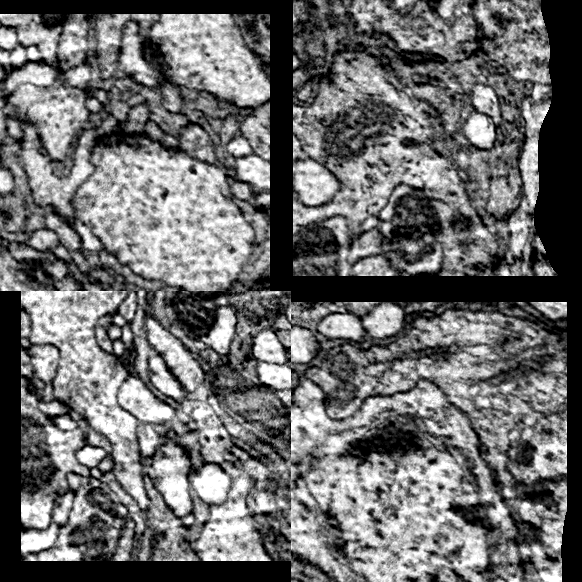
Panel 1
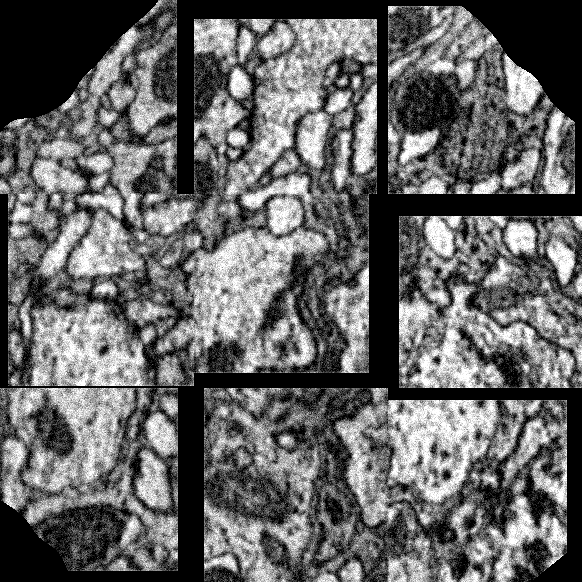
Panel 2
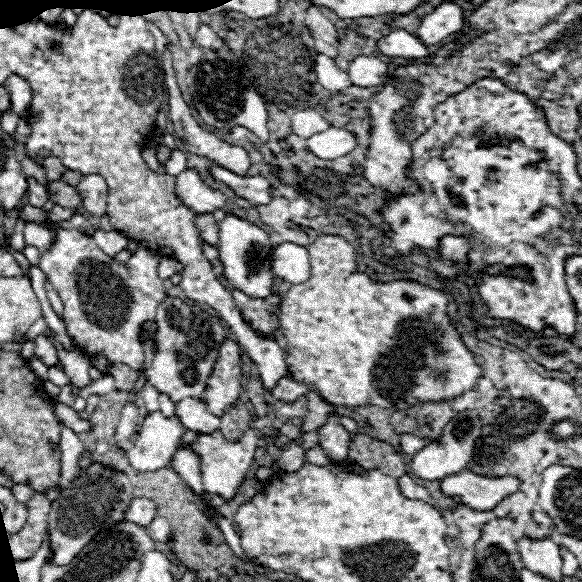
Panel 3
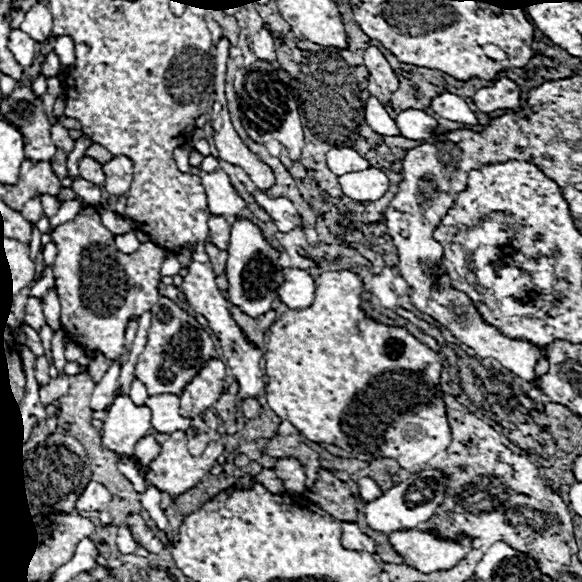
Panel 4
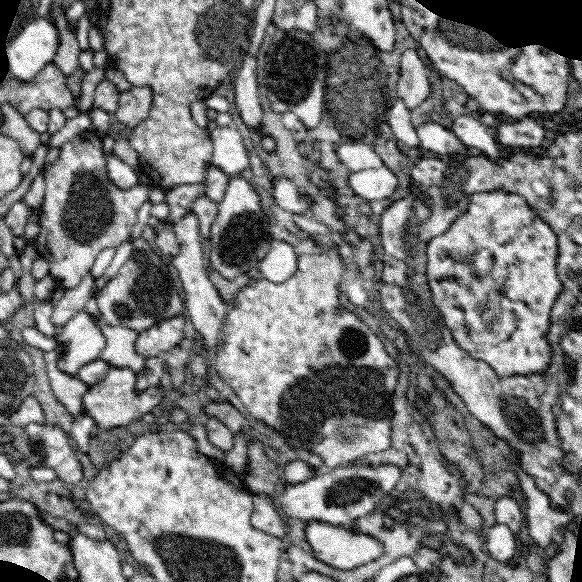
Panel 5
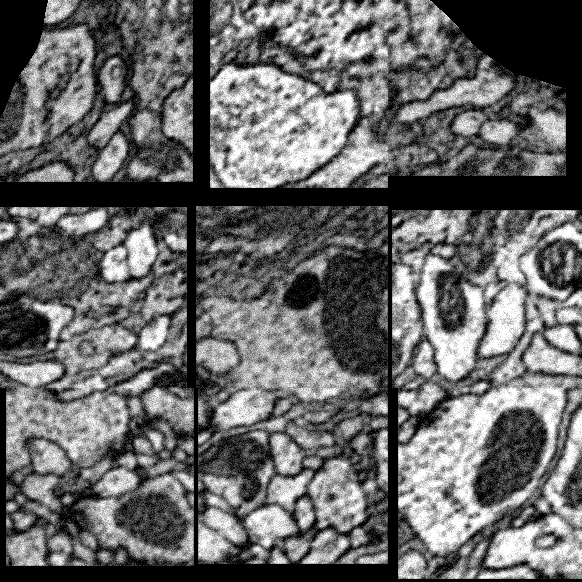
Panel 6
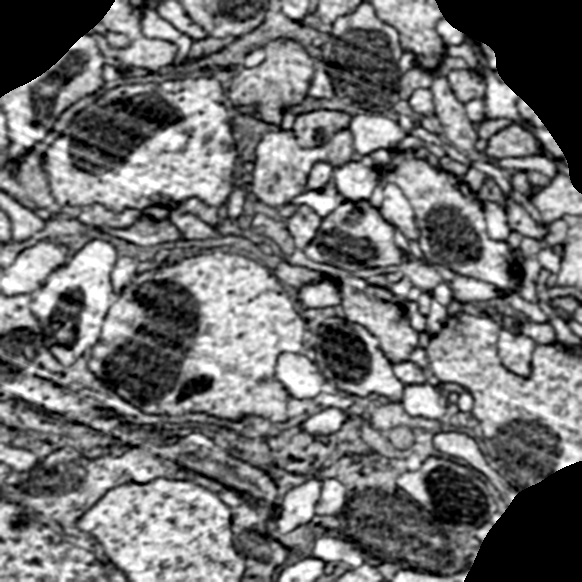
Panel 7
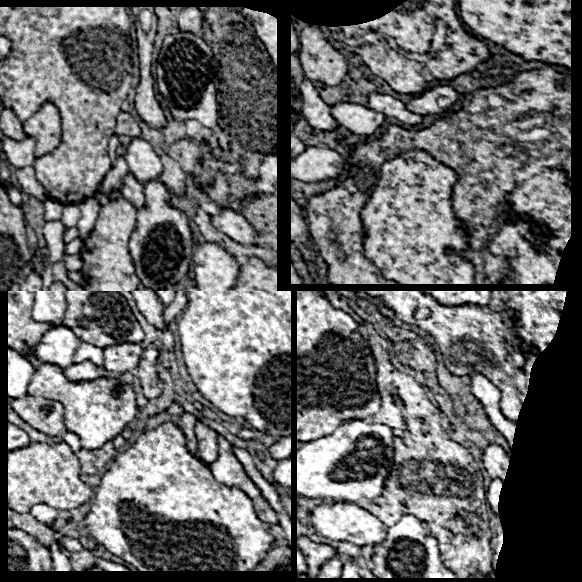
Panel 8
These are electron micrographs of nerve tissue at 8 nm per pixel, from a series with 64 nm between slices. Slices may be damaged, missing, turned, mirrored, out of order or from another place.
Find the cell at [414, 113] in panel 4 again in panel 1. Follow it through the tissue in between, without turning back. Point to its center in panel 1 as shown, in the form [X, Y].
[297, 345]

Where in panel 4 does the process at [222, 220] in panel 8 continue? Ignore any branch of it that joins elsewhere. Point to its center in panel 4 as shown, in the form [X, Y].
[285, 215]

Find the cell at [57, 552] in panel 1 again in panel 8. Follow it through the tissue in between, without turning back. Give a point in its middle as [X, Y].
[99, 315]

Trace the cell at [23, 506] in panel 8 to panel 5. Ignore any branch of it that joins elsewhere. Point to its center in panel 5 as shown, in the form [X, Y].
[60, 457]

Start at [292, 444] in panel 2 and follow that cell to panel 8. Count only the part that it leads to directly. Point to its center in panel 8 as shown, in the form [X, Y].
[233, 339]

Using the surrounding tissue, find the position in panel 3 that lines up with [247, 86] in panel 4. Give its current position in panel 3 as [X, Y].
[200, 74]

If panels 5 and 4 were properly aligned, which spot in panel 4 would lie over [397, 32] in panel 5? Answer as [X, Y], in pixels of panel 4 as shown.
[357, 33]

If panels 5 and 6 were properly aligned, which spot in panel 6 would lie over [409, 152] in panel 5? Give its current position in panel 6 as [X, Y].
[110, 221]

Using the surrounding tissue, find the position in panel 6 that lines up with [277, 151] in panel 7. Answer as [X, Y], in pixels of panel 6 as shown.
[348, 505]

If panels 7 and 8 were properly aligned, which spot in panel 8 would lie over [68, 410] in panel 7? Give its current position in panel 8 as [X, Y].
[416, 399]

